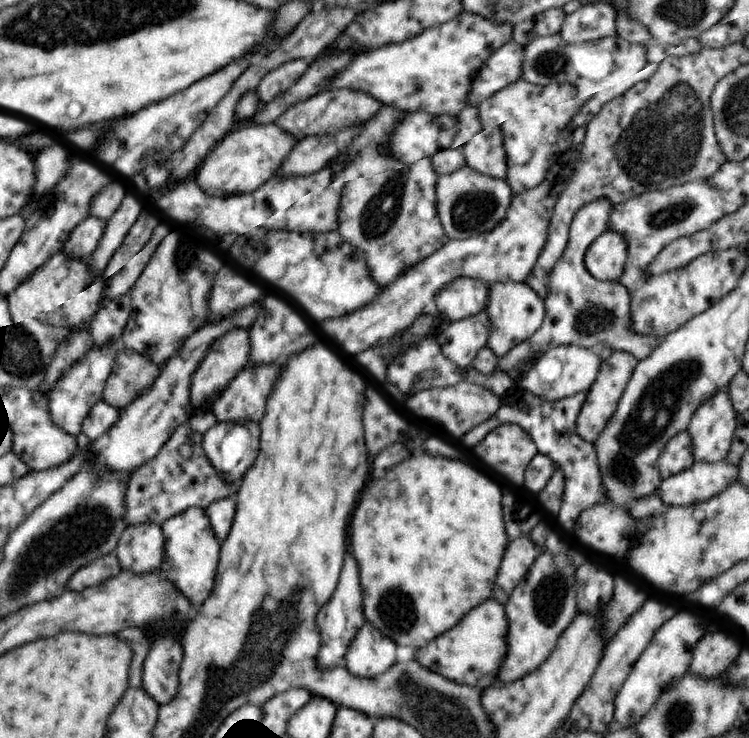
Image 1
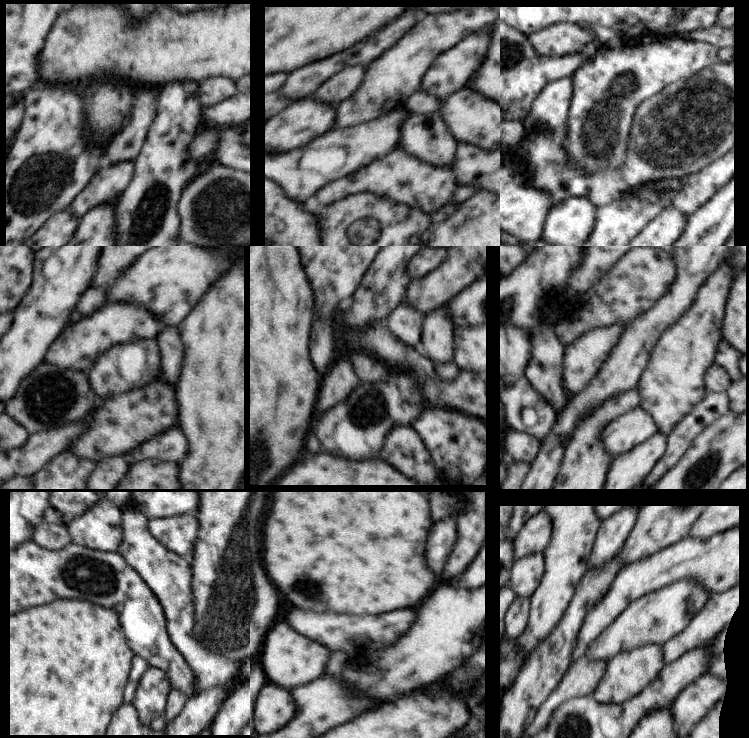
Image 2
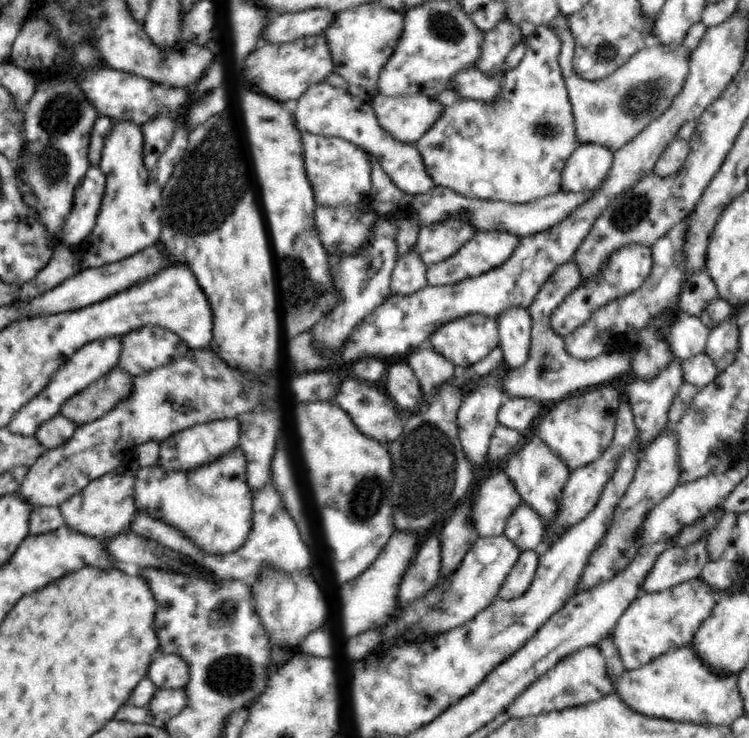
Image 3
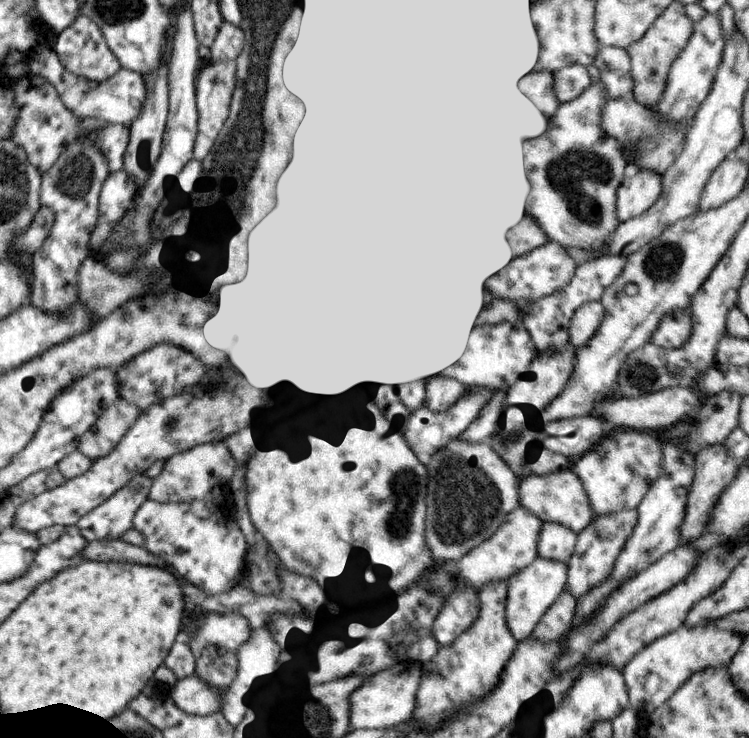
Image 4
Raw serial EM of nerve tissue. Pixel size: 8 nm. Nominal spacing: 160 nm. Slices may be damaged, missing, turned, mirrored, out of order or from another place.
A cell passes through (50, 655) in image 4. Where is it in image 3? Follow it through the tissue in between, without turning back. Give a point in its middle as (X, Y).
(69, 655)

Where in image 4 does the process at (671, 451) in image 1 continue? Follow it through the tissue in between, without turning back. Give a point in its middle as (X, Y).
(616, 475)

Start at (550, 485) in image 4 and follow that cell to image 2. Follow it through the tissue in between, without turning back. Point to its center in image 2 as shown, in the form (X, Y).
(567, 557)

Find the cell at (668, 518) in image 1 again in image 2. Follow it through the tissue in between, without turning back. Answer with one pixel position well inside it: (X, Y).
(670, 514)

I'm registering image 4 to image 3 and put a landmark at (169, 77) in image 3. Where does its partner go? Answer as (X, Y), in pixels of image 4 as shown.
(189, 89)

